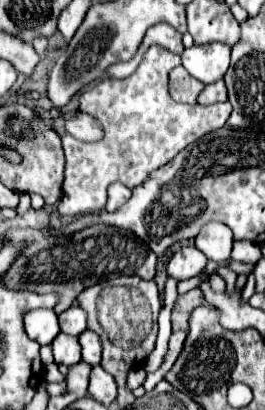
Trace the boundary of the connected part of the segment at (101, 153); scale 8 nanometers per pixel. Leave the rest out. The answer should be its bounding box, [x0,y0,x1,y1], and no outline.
[57,46,229,216]

